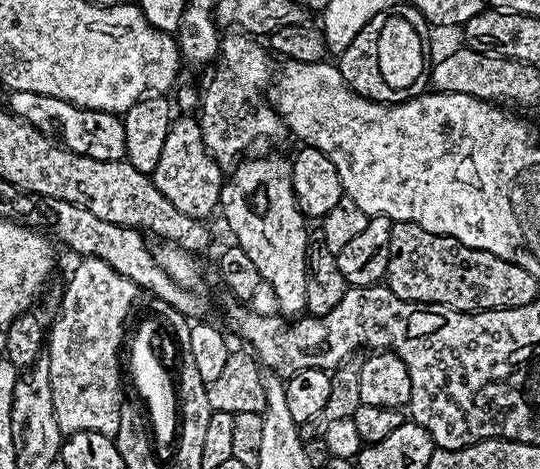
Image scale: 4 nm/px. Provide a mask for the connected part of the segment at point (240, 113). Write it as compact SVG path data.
M230 30L225 33L221 37L221 51L220 51L220 63L222 62L222 69L219 70L218 73L215 74L214 77L210 80L210 85L201 93L200 96L200 113L202 112L202 116L200 115L200 123L202 125L202 133L204 134L204 142L206 143L206 148L211 154L214 156L214 161L223 166L230 166L235 163L239 159L240 154L238 152L242 152L246 147L249 146L250 143L253 142L257 136L267 136L268 139L274 140L278 135L283 135L284 125L281 118L278 117L278 113L274 111L273 107L268 103L267 93L264 91L269 89L272 83L272 68L270 72L270 59L272 59L271 53L268 51L267 45L263 43L261 39L255 38L250 35L249 32L239 32L237 30Z

